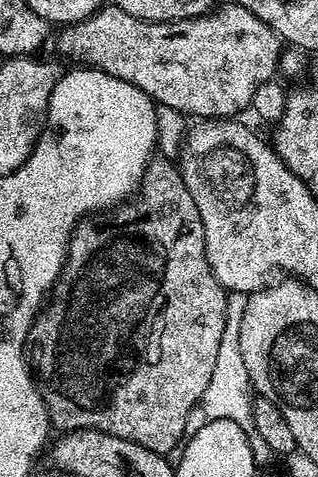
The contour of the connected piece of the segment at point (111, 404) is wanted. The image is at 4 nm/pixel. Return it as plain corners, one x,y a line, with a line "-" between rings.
152,156
147,163
147,172
143,174
141,182
143,198
140,201
132,200
130,203
112,208
108,221
84,219
75,226
75,232
71,234
71,243
67,246
67,259
59,272
59,280
55,282
53,296
44,304
40,312
39,325
34,327
35,332
29,338
29,364
42,392
43,401
47,404
47,415
56,430
96,429
101,433
129,439
154,453
167,455
179,440
178,445
184,440
188,432
187,420
190,419
191,412
194,409
196,412
197,406
202,402
205,387
209,387
209,375
213,375
217,347
221,347
221,335
227,322
229,293
213,275
207,262
201,215
193,203
193,195
189,195
189,187
185,187
185,179
179,174
178,164
174,160
166,161
159,156

